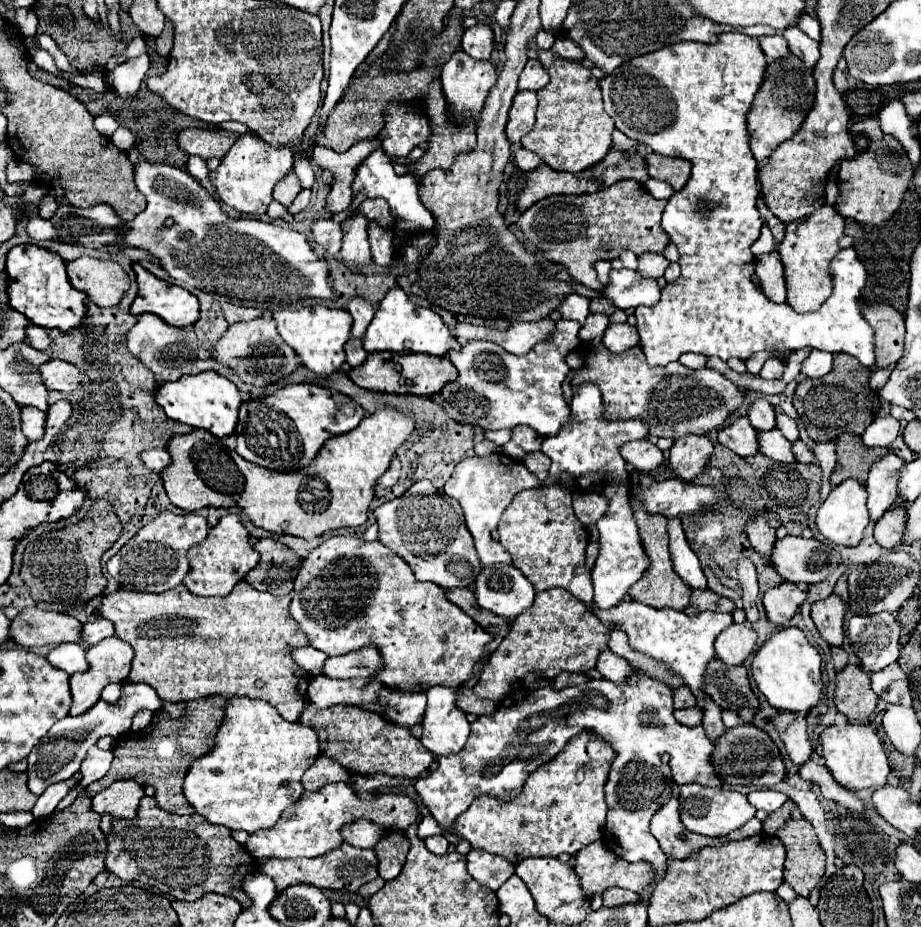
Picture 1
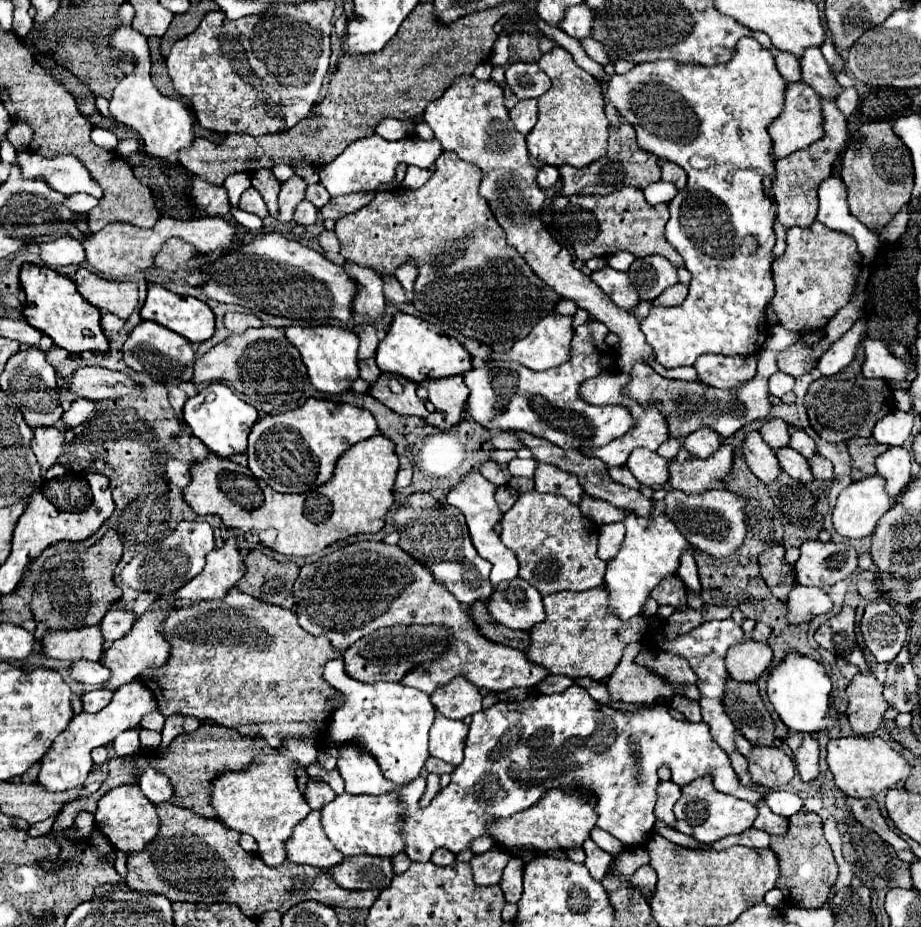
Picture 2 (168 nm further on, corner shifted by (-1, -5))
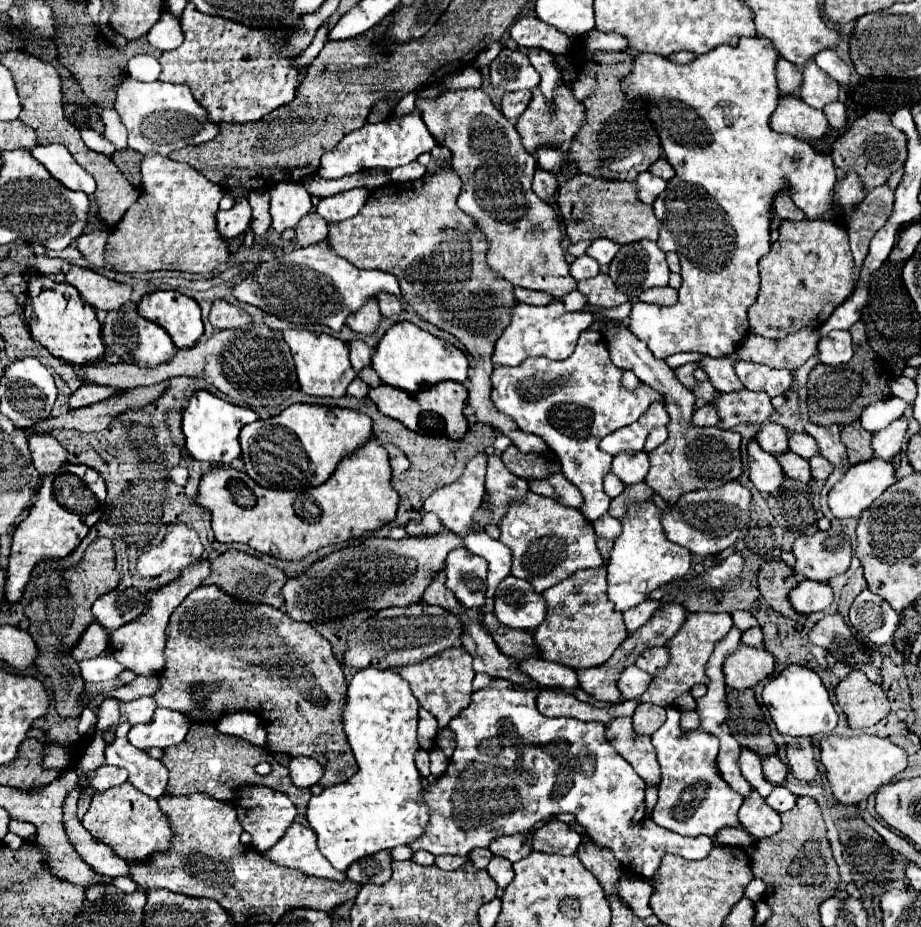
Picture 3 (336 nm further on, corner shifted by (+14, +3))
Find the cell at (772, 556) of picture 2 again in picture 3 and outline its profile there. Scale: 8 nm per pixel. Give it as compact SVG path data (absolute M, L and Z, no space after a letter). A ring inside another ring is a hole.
M769 561L761 567L761 571L759 571L759 591L761 591L763 599L777 613L781 613L781 615L785 615L793 621L801 621L803 615L797 613L793 609L793 605L789 603L789 591L793 587L797 587L795 573L783 561Z

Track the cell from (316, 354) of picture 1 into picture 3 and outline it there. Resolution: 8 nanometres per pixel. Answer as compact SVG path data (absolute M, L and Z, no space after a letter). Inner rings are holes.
M285 329L283 331L285 343L291 347L299 387L303 393L313 397L343 397L347 391L347 385L357 377L349 363L349 347L331 335L317 335L311 331L299 331L299 329Z

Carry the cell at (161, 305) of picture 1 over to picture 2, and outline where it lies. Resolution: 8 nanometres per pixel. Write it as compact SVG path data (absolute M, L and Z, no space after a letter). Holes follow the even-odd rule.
M148 283L148 297L140 311L140 317L148 319L148 321L156 321L156 323L176 331L178 335L186 337L192 343L202 343L202 341L210 339L214 333L214 313L210 311L210 307L204 301L198 301L194 297L176 295L158 283Z

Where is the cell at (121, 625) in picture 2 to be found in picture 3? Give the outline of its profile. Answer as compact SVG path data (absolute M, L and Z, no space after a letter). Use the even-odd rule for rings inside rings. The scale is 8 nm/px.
M113 589L93 603L93 615L111 633L147 611L149 599L139 589Z

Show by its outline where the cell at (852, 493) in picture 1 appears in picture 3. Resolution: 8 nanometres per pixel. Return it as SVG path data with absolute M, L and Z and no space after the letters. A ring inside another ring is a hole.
M869 459L853 465L829 493L829 509L837 519L859 517L887 487L897 481L891 461Z

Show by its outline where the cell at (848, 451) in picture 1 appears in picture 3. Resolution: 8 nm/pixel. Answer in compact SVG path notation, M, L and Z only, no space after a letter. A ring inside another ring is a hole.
M859 421L849 423L841 429L841 441L845 443L845 447L849 451L851 465L875 457L873 449L871 449L871 439L873 439L873 433L865 431Z

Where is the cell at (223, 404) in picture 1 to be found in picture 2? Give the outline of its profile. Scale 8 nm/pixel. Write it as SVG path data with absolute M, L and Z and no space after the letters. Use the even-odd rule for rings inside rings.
M210 383L198 395L188 397L182 411L184 411L184 423L192 429L194 437L198 437L212 453L220 457L244 453L248 431L252 423L258 419L258 411L252 405L244 403L238 395L232 393L230 387L222 383Z

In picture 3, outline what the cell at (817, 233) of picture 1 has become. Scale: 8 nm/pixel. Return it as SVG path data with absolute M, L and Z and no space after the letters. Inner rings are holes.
M829 219L785 221L779 239L759 261L759 295L749 309L751 333L783 339L803 327L819 329L821 323L853 293L853 257L847 231Z

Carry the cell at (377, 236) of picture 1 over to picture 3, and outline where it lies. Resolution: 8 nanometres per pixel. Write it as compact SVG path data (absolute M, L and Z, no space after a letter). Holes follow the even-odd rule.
M381 293L381 295L377 297L377 301L379 301L379 307L381 307L381 315L383 315L383 317L399 315L399 313L403 311L399 299L393 297L393 295L389 295L389 293Z

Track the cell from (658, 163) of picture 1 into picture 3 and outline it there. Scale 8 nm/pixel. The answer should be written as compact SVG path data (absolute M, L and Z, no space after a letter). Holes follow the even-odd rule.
M661 157L661 159L651 167L651 173L657 175L657 177L661 177L661 179L665 179L665 181L669 181L669 179L675 175L673 167L669 165L669 161L667 161L665 157Z

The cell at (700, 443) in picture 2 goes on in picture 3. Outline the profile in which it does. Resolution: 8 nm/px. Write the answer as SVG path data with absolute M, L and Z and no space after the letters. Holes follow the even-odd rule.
M703 405L693 415L693 425L697 425L697 427L711 427L717 423L719 423L719 415L713 405Z

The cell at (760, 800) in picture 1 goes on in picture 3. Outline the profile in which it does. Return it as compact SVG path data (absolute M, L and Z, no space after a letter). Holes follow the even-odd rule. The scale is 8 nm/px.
M777 785L777 787L773 787L773 793L769 795L769 799L765 799L765 801L767 801L767 805L773 807L777 813L785 813L785 811L789 811L789 809L795 807L797 797L795 797L789 789Z

